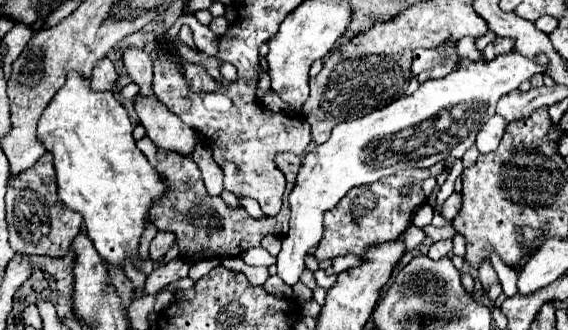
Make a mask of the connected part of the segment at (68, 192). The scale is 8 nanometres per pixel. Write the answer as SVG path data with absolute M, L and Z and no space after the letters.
M69 74L65 86L47 106L45 114L39 120L39 138L45 142L45 148L55 156L57 170L57 188L63 204L83 216L89 238L95 244L95 250L101 258L117 268L123 268L125 258L131 258L131 264L139 268L143 274L151 272L151 258L139 260L139 242L149 222L149 210L155 202L159 202L167 192L165 178L151 166L151 162L143 156L135 146L133 124L129 120L127 110L119 100L115 100L113 92L93 92L89 84L79 74Z

